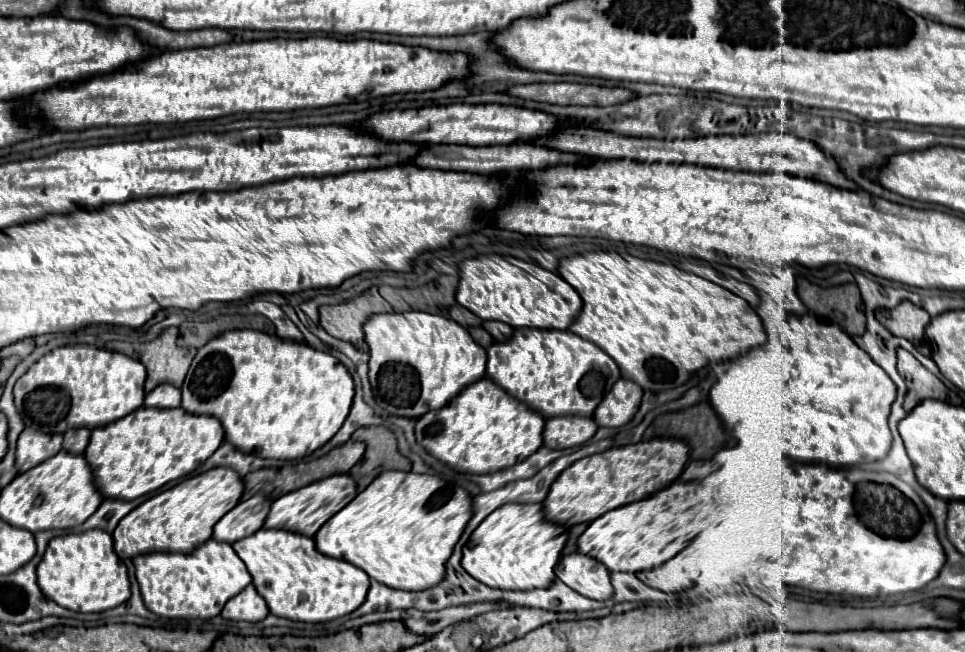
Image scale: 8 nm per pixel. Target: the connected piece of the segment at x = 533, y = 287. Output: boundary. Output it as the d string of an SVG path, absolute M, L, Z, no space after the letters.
M480 255L464 259L460 265L460 285L456 299L462 307L470 309L482 321L504 321L512 327L538 327L538 329L568 329L580 313L580 295L564 283L556 273L542 269L510 255Z

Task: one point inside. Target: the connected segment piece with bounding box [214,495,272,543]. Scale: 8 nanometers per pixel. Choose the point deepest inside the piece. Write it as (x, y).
(247, 517)

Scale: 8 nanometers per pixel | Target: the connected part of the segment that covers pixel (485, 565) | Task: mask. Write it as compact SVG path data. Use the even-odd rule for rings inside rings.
M508 503L490 513L464 547L462 567L478 581L498 589L550 587L556 579L556 565L568 541L568 529L544 519L542 505Z

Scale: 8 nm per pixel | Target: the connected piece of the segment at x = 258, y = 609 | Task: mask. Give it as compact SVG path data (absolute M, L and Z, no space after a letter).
M248 585L242 593L232 597L222 609L222 617L232 621L262 621L268 613L268 605L254 585Z

